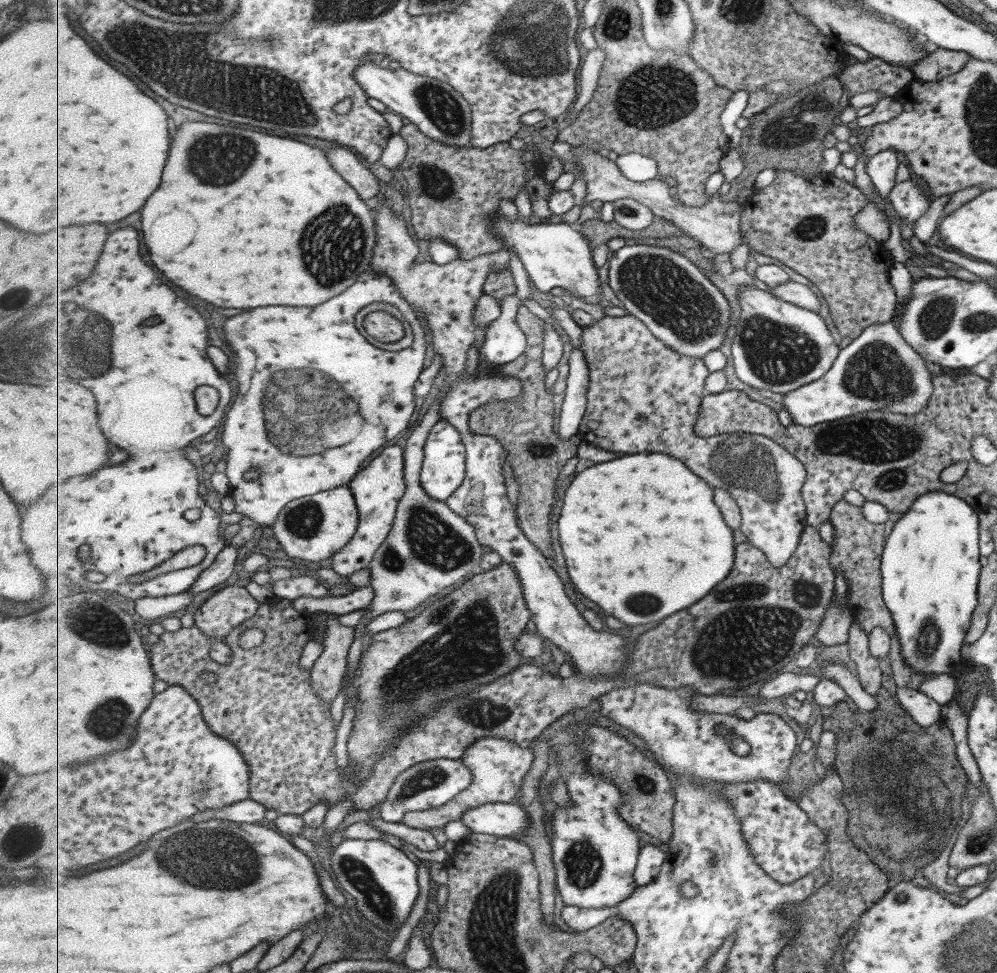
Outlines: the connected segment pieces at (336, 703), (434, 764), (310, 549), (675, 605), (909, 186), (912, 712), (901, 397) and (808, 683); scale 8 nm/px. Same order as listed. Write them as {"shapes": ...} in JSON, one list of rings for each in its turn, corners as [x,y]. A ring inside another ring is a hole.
{"shapes":[[[[435,399],[429,411],[423,416],[420,423],[413,429],[405,445],[406,459],[406,483],[407,490],[405,496],[398,504],[398,515],[395,518],[394,526],[386,542],[381,549],[374,554],[372,560],[370,585],[375,589],[375,598],[366,609],[366,613],[356,625],[355,640],[349,648],[347,656],[347,670],[344,676],[344,684],[329,706],[333,724],[338,726],[342,717],[342,707],[345,700],[346,684],[352,679],[355,669],[358,667],[360,656],[364,651],[367,640],[363,637],[366,626],[377,616],[386,612],[407,612],[417,608],[419,604],[427,602],[429,598],[441,594],[441,590],[448,588],[452,590],[461,587],[465,580],[473,572],[477,573],[477,568],[482,566],[482,558],[487,551],[478,539],[477,532],[473,524],[465,517],[459,516],[454,512],[445,501],[433,498],[422,485],[422,466],[425,456],[425,443],[429,438],[432,428],[440,420],[440,400]]],[[[437,759],[415,764],[403,771],[385,802],[379,806],[380,816],[390,823],[401,823],[408,813],[441,808],[475,784],[475,775],[463,760]]],[[[348,486],[323,491],[291,501],[279,513],[272,526],[274,536],[290,560],[323,562],[332,558],[354,539],[359,528],[358,504],[354,492]]],[[[645,451],[643,454],[623,456],[623,458],[617,458],[611,462],[603,462],[603,464],[591,466],[585,472],[581,472],[565,494],[565,504],[563,504],[561,518],[559,518],[559,540],[563,546],[563,554],[567,558],[565,560],[565,564],[569,566],[567,570],[577,586],[576,590],[583,596],[587,596],[591,602],[599,604],[607,614],[619,618],[621,622],[631,624],[631,626],[649,624],[649,622],[657,624],[667,617],[697,604],[705,594],[709,595],[713,588],[718,587],[730,575],[735,566],[737,552],[733,528],[727,526],[719,506],[713,502],[713,488],[701,476],[691,472],[681,460],[665,453],[651,454],[649,451]]],[[[909,179],[895,183],[888,192],[888,199],[896,214],[904,220],[900,237],[906,241],[913,236],[912,224],[919,220],[931,202],[935,201],[926,190],[923,195]]],[[[896,687],[896,696],[899,704],[909,717],[921,728],[942,722],[941,707],[937,701],[925,696],[917,689]]],[[[887,322],[863,328],[859,335],[837,353],[833,364],[821,379],[783,394],[783,406],[787,408],[793,422],[812,427],[868,410],[917,414],[926,407],[931,391],[931,374],[926,370],[924,360],[901,338],[896,326]]],[[[791,667],[784,672],[780,672],[767,682],[760,689],[759,694],[766,699],[779,698],[783,694],[791,694],[797,690],[811,692],[814,690],[817,683],[816,674],[810,672],[805,675],[798,675],[797,669]]]]}

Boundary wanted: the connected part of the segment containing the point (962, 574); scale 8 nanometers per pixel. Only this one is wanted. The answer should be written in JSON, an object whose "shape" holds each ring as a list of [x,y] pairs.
{"shape":[[[941,491],[919,495],[908,509],[884,539],[879,562],[880,591],[896,630],[902,662],[925,677],[948,673],[961,658],[959,650],[977,602],[976,586],[981,567],[978,516],[963,499]]]}

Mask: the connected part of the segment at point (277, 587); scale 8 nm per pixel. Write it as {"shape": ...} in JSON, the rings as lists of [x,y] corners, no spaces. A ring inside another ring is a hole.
{"shape":[[[293,574],[289,579],[273,582],[276,598],[295,600],[300,596],[325,598],[330,596],[330,587],[311,574]]]}

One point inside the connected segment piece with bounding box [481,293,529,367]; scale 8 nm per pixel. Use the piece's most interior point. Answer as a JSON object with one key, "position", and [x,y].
{"position":[506,340]}

